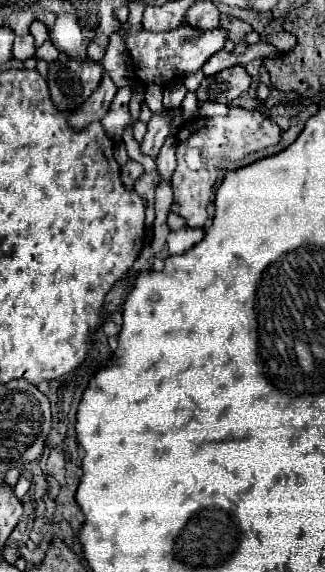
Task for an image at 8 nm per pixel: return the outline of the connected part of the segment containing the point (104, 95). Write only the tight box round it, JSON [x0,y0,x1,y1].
[71,72,117,130]

